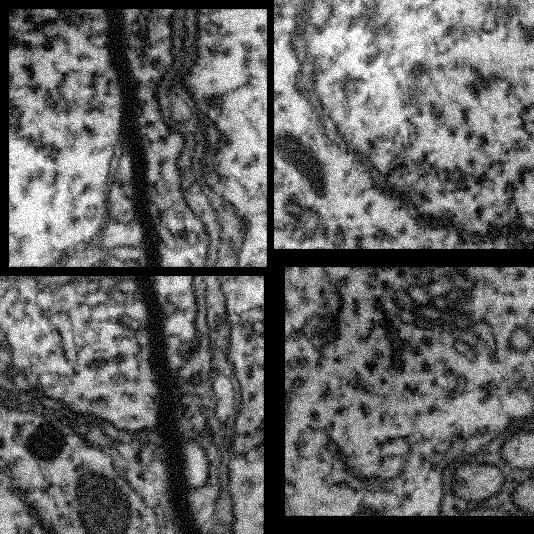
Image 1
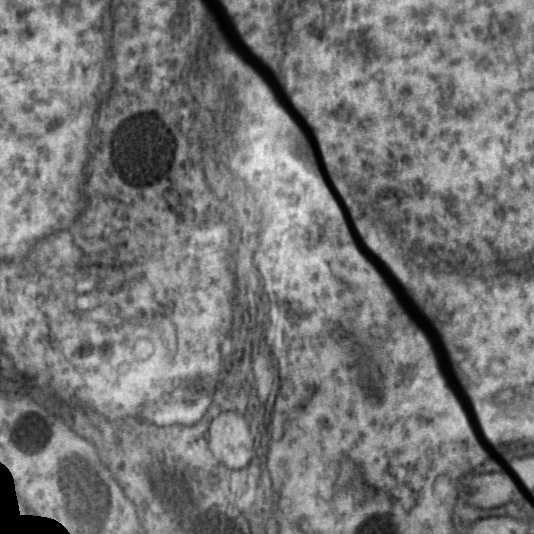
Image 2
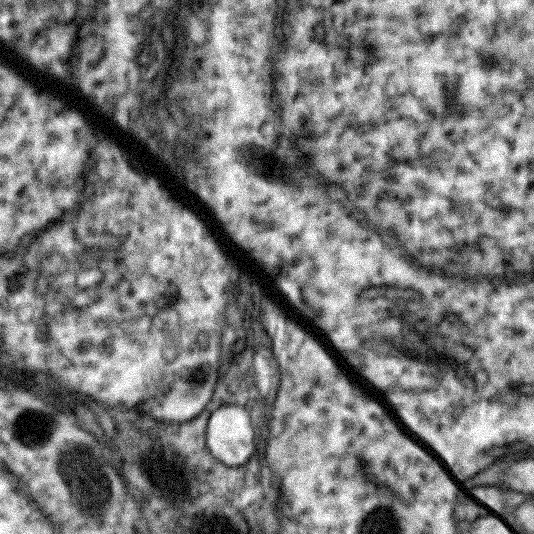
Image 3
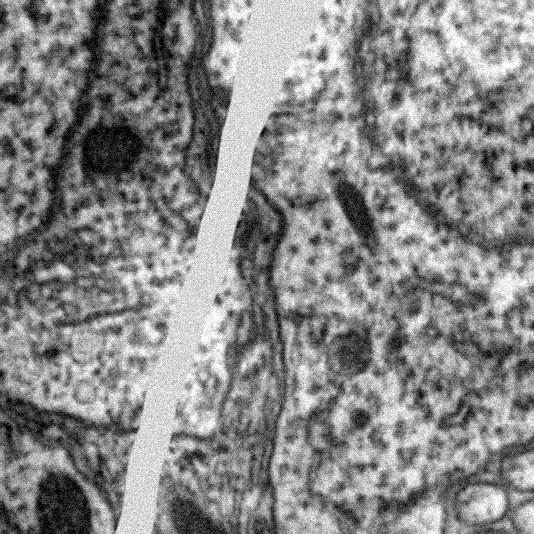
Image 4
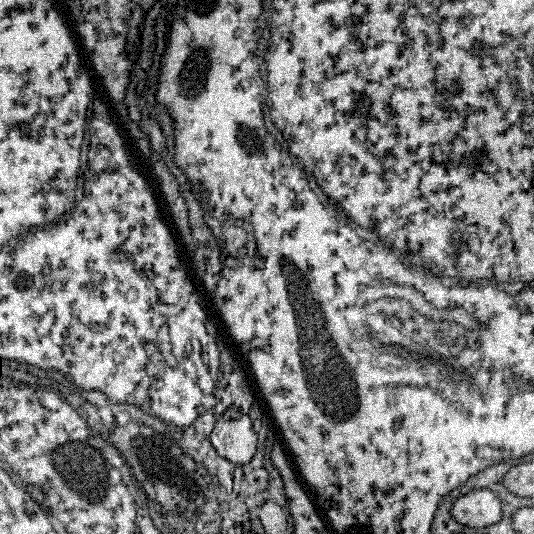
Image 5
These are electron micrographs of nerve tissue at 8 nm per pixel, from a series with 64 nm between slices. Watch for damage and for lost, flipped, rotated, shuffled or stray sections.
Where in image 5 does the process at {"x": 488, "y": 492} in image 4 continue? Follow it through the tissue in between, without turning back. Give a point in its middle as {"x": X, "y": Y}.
{"x": 481, "y": 509}

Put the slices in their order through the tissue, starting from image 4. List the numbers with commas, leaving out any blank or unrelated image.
4, 1, 2, 3, 5

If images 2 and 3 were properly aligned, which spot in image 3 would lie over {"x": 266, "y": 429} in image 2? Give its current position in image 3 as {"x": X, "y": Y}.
{"x": 266, "y": 423}

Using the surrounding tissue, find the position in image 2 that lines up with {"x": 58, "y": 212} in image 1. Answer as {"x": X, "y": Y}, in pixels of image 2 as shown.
{"x": 38, "y": 201}

